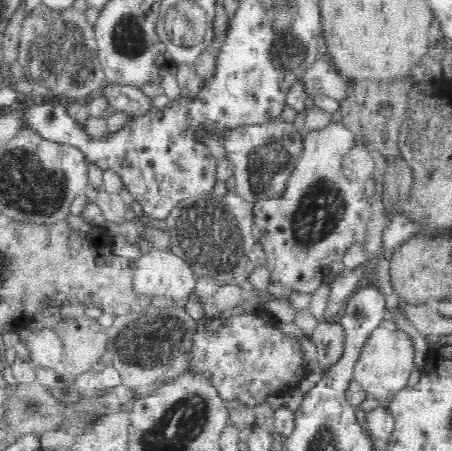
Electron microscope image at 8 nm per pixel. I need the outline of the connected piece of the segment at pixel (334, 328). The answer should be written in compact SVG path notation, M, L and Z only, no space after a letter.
M318 322L310 339L316 346L317 359L322 369L332 366L340 358L344 348L344 336L341 322Z

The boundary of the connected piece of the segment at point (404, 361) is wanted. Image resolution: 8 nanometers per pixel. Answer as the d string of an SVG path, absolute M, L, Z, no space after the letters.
M386 319L364 343L360 358L353 370L353 378L365 393L371 394L376 402L380 405L388 405L400 389L406 388L410 372L415 366L413 358L414 348L410 337L395 323Z

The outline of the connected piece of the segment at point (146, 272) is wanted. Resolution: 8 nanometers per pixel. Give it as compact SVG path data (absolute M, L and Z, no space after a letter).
M148 248L145 254L133 260L134 286L138 292L150 296L186 298L195 290L197 274L172 250Z

